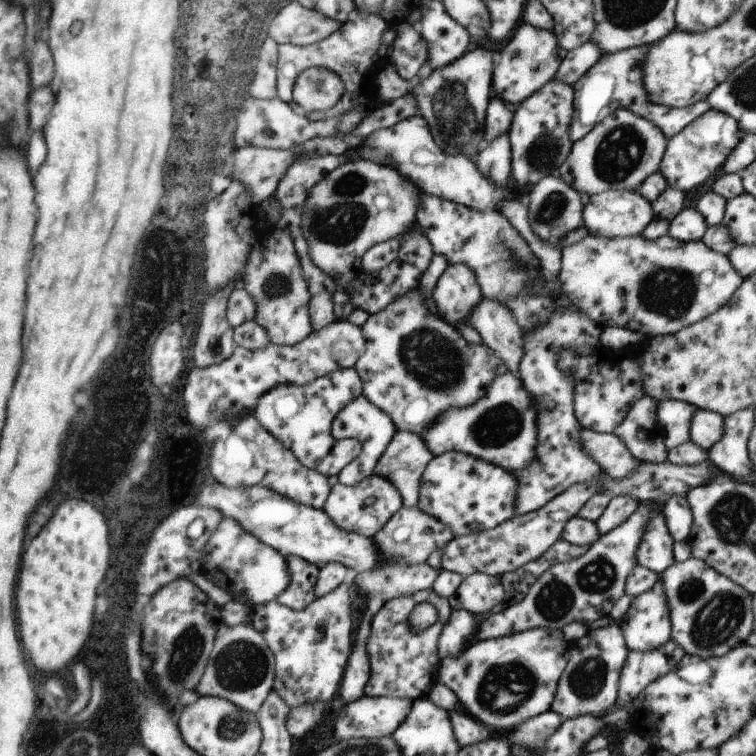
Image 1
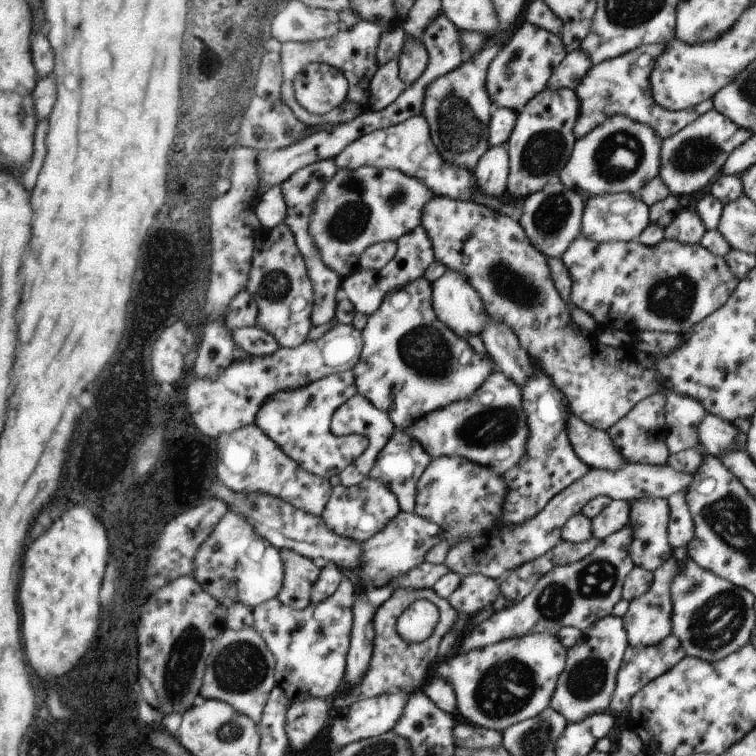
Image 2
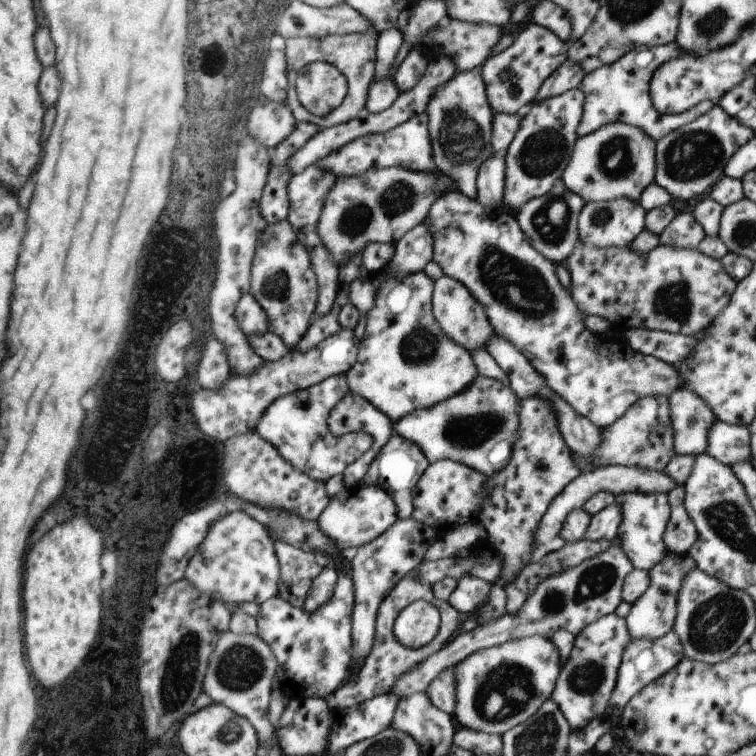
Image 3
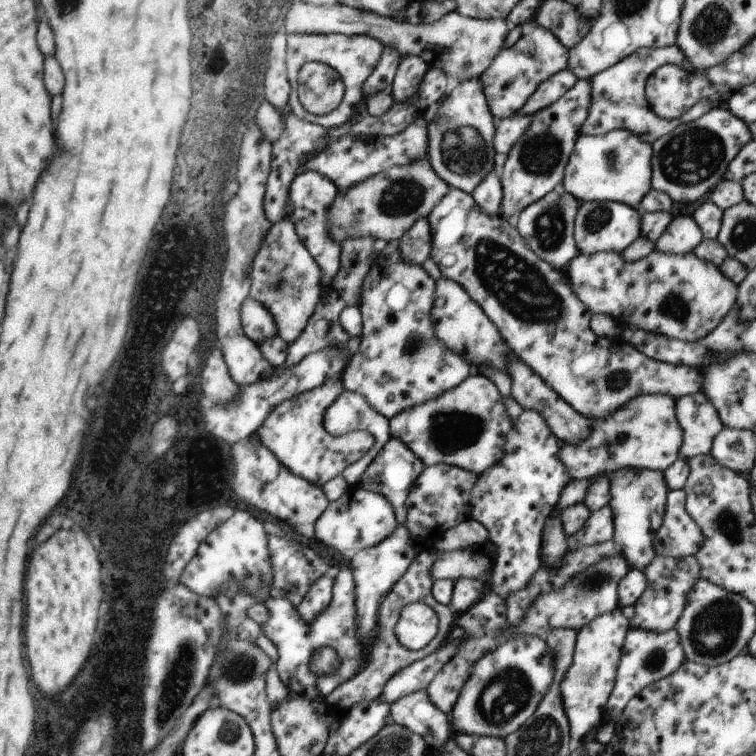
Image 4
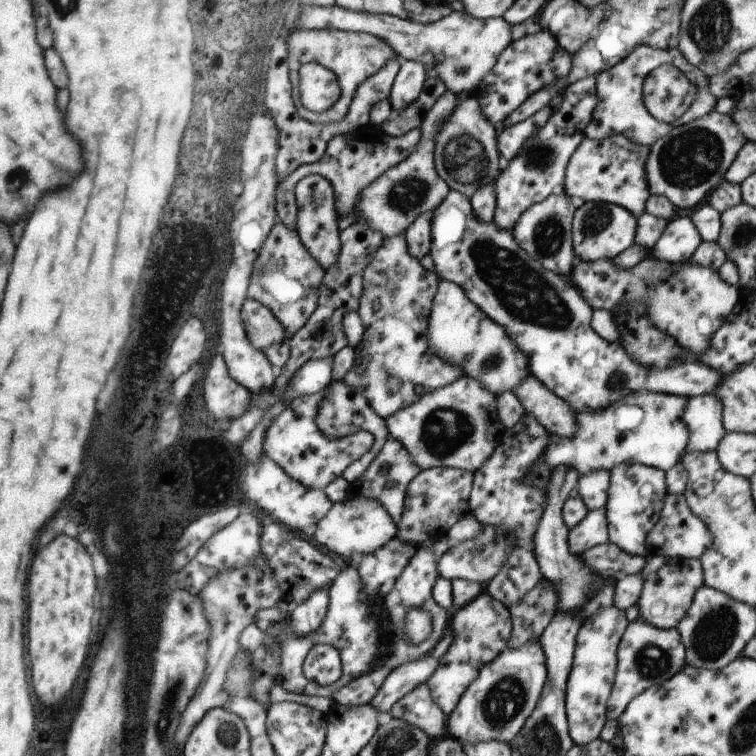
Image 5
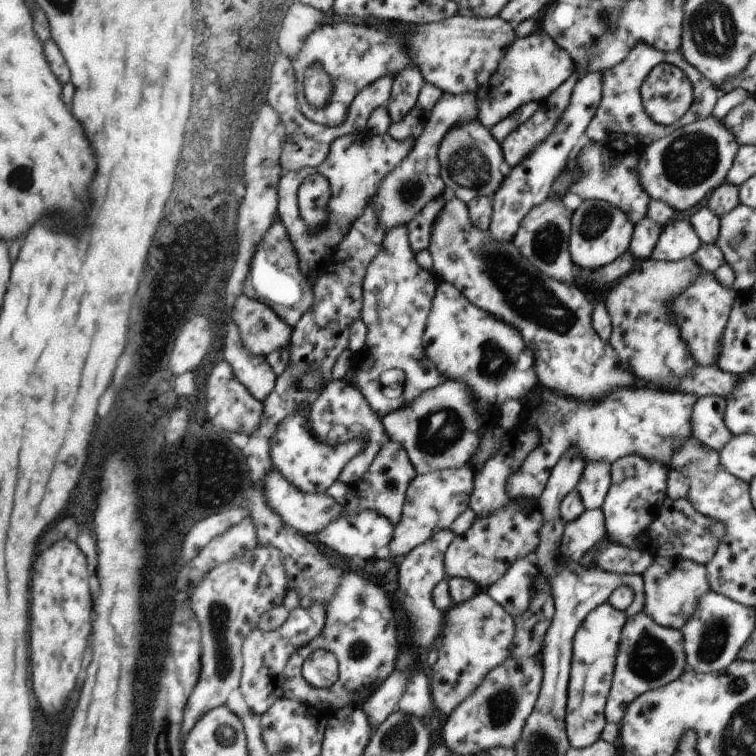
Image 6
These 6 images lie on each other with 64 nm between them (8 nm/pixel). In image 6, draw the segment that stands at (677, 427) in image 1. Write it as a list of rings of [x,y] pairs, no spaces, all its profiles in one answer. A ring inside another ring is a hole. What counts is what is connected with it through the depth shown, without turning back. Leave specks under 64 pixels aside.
[[[721,396],[697,398],[695,404],[691,406],[691,416],[689,416],[691,440],[719,452],[733,436],[723,422],[725,408],[727,402]]]

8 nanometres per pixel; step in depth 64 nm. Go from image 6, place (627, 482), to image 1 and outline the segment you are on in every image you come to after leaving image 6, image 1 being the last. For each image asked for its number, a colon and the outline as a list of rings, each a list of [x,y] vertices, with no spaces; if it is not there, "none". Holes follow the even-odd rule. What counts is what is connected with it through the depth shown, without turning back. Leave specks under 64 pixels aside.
1: [[[657,512],[649,518],[649,522],[643,530],[643,536],[641,536],[641,542],[637,548],[637,564],[661,574],[669,566],[675,564],[673,546],[675,546],[675,542],[669,536],[665,516],[661,512]]]
2: [[[663,498],[653,500],[631,500],[631,524],[633,524],[633,542],[631,542],[631,560],[635,568],[645,568],[647,572],[659,570],[663,564],[667,564],[673,556],[673,548],[669,544],[669,504]]]
3: [[[631,492],[631,494],[617,496],[615,500],[621,504],[621,510],[623,510],[623,524],[619,526],[619,534],[617,534],[617,538],[621,540],[621,548],[625,556],[633,562],[633,570],[649,572],[651,568],[661,564],[661,560],[665,560],[665,556],[669,554],[663,538],[671,520],[669,498],[665,494],[653,496],[653,494]]]
4: [[[617,470],[611,482],[611,502],[609,506],[615,512],[615,536],[613,542],[619,548],[621,556],[635,570],[645,570],[657,558],[657,534],[665,522],[667,512],[667,494],[663,472],[653,470]]]
5: [[[631,462],[617,464],[609,472],[609,500],[605,504],[609,520],[609,542],[617,544],[623,552],[631,556],[641,556],[641,558],[651,556],[647,546],[647,536],[661,520],[663,500],[667,498],[667,494],[669,490],[663,470]]]

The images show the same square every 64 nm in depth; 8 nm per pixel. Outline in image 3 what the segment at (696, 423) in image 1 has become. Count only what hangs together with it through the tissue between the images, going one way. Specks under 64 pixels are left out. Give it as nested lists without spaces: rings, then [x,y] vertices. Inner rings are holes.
[[[715,420],[707,432],[705,454],[713,456],[725,466],[747,460],[749,454],[749,428],[731,426],[721,420]]]

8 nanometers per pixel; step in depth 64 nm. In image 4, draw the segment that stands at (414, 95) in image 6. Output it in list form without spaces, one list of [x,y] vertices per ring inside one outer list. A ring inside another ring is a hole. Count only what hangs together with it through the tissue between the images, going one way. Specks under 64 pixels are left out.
[[[419,56],[403,58],[401,64],[397,66],[397,72],[395,72],[395,78],[393,78],[395,102],[409,100],[417,92],[417,88],[421,86],[427,72],[429,72],[429,66],[423,58],[419,58]]]

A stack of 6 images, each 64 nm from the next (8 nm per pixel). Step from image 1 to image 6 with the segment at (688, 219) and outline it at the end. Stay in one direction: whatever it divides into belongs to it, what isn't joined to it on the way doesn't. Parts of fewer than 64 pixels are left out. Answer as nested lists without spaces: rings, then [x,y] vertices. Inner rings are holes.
[[[675,220],[663,226],[657,246],[651,252],[651,260],[663,262],[687,260],[697,252],[697,248],[701,248],[701,240],[693,224],[687,220]]]

